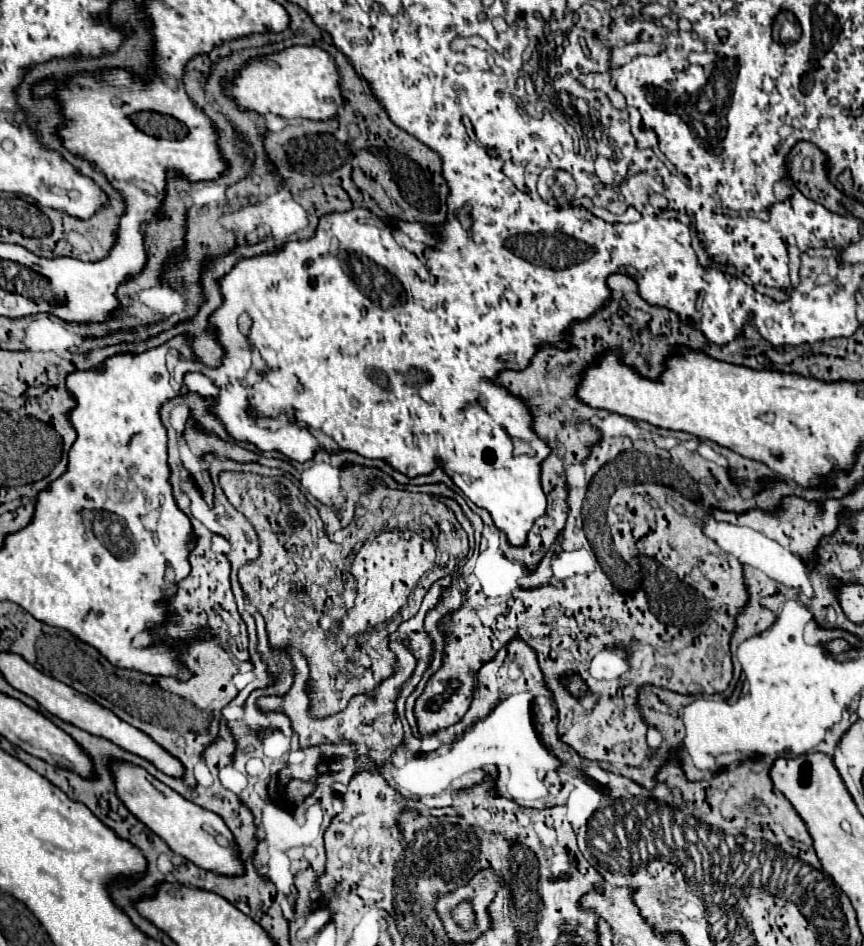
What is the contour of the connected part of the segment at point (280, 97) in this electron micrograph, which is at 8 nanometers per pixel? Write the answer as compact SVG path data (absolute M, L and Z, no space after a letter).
M290 47L274 55L266 55L250 63L240 71L236 79L228 83L228 93L242 109L256 111L260 115L280 115L284 119L314 119L328 121L338 115L346 99L340 89L340 73L328 51L322 47Z

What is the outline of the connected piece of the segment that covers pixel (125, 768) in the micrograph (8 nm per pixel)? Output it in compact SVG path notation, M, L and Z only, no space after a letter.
M114 763L114 767L110 769L114 773L114 783L118 787L118 797L122 799L122 803L126 803L126 807L142 823L146 823L146 827L150 827L158 837L162 837L174 853L192 861L200 869L212 871L216 875L226 877L244 875L244 863L240 859L238 845L234 841L232 831L222 821L222 817L218 817L212 811L206 811L204 807L198 807L196 803L190 803L176 791L170 791L170 787L154 779L142 767L136 767L132 763Z

